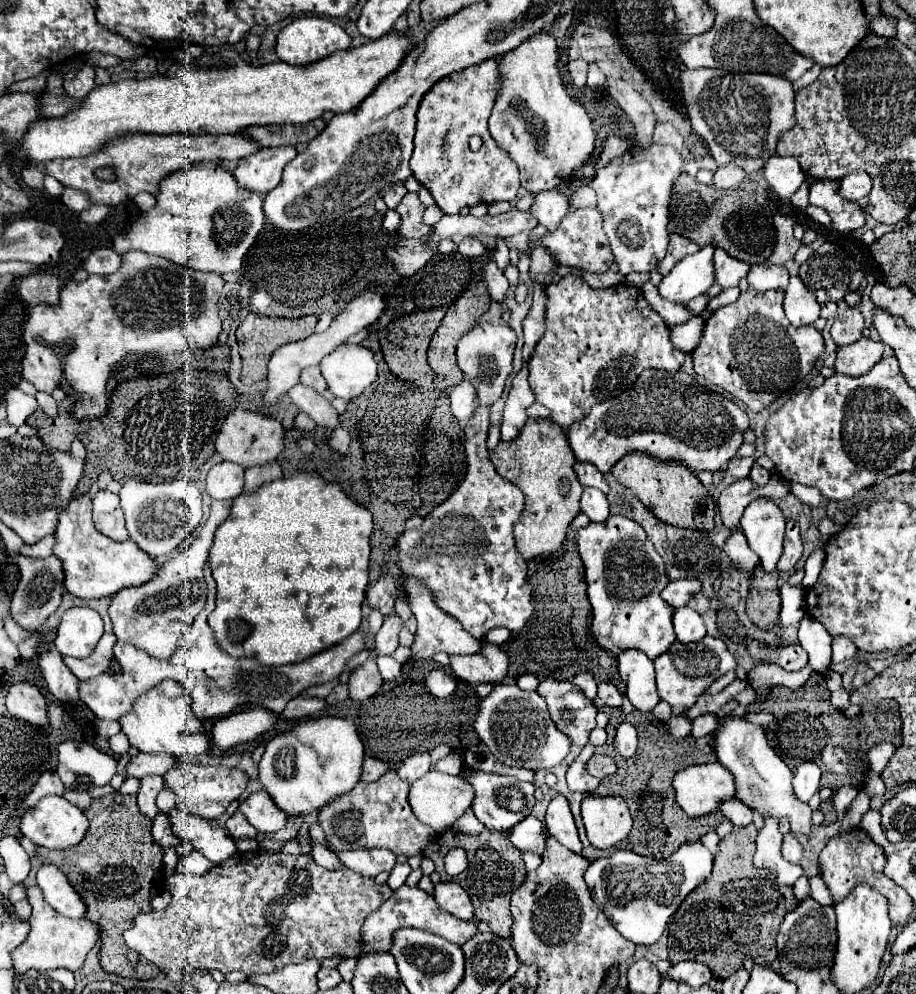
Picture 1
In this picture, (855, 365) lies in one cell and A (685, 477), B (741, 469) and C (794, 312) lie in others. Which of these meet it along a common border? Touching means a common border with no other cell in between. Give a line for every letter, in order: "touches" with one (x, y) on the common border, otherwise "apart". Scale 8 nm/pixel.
A: apart
B: apart
C: apart

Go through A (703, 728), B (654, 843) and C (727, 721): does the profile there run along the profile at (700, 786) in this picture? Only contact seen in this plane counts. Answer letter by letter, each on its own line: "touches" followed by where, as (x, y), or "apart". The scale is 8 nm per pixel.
A: apart
B: touches (674, 790)
C: touches (729, 773)

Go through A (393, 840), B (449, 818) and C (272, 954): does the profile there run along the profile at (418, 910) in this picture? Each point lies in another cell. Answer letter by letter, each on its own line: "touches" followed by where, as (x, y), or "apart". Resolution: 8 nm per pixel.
A: apart
B: apart
C: touches (363, 922)

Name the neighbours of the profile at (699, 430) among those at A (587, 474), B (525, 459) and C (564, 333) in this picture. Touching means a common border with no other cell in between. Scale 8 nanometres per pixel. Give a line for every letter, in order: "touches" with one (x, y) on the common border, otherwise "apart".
A: touches (592, 464)
B: touches (569, 445)
C: touches (621, 392)

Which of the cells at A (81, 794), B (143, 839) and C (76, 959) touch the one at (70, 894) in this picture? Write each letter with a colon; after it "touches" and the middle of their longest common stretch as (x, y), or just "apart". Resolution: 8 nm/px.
A: apart
B: touches (70, 884)
C: touches (54, 907)

